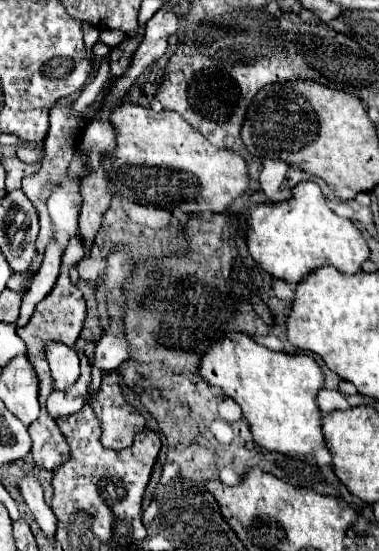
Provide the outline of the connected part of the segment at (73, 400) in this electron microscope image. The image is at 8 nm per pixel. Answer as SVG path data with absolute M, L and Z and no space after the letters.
M79 351L79 359L81 359L81 377L75 383L75 387L71 387L71 389L67 389L63 393L51 393L47 397L45 409L53 419L73 415L85 405L83 395L85 395L85 389L87 389L87 383L89 383L89 363L87 363L85 353L81 353L81 351Z

